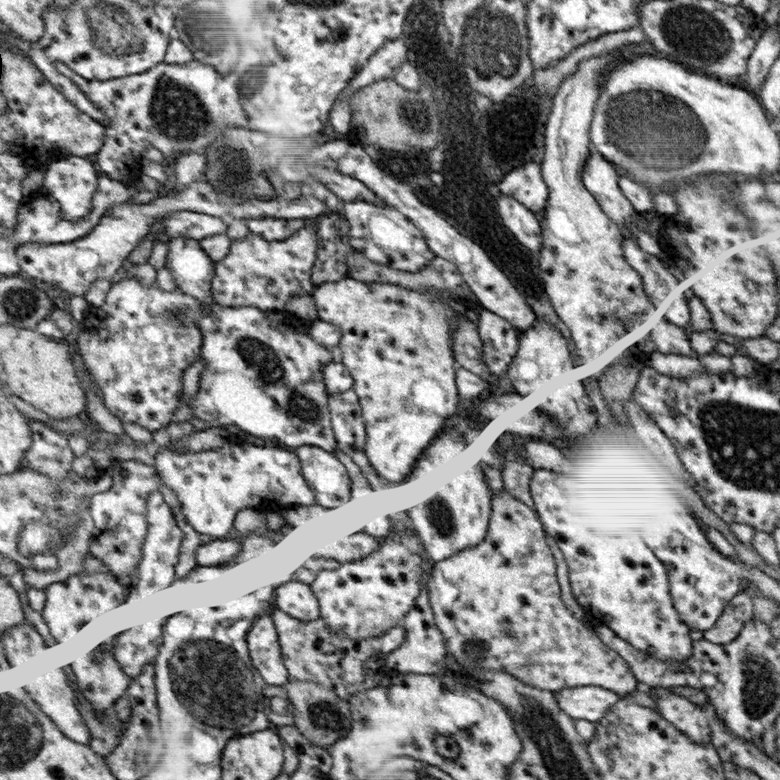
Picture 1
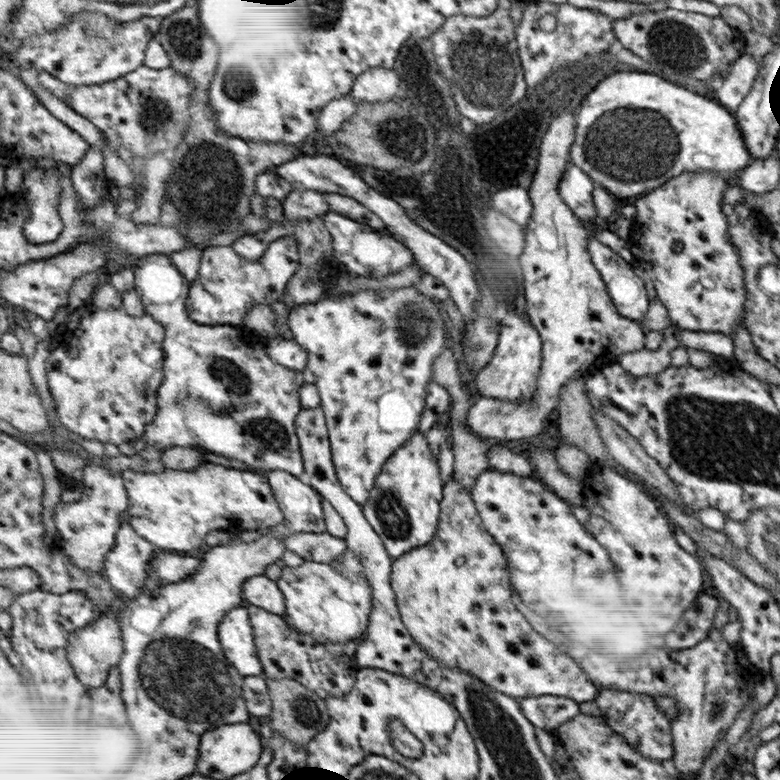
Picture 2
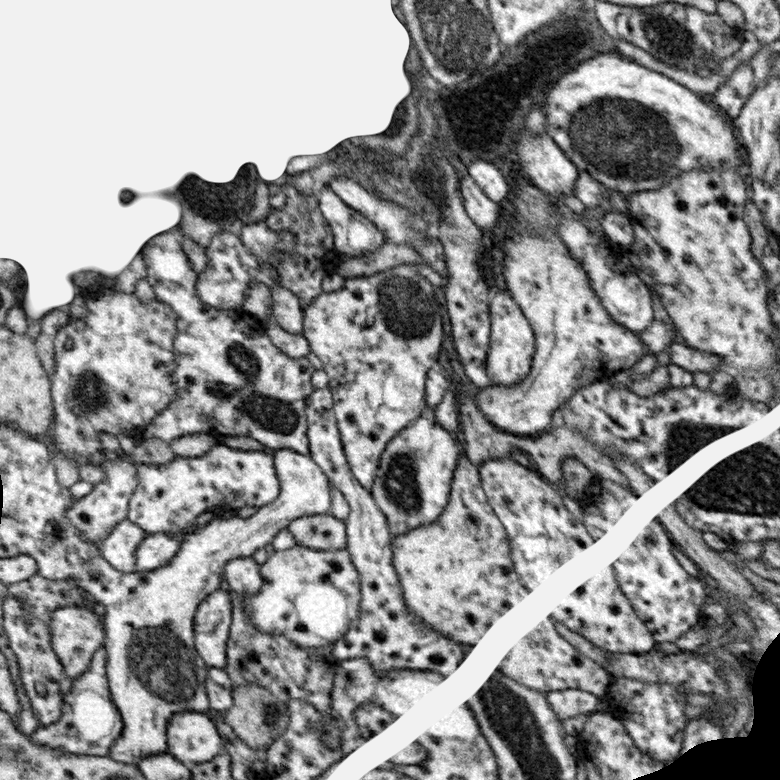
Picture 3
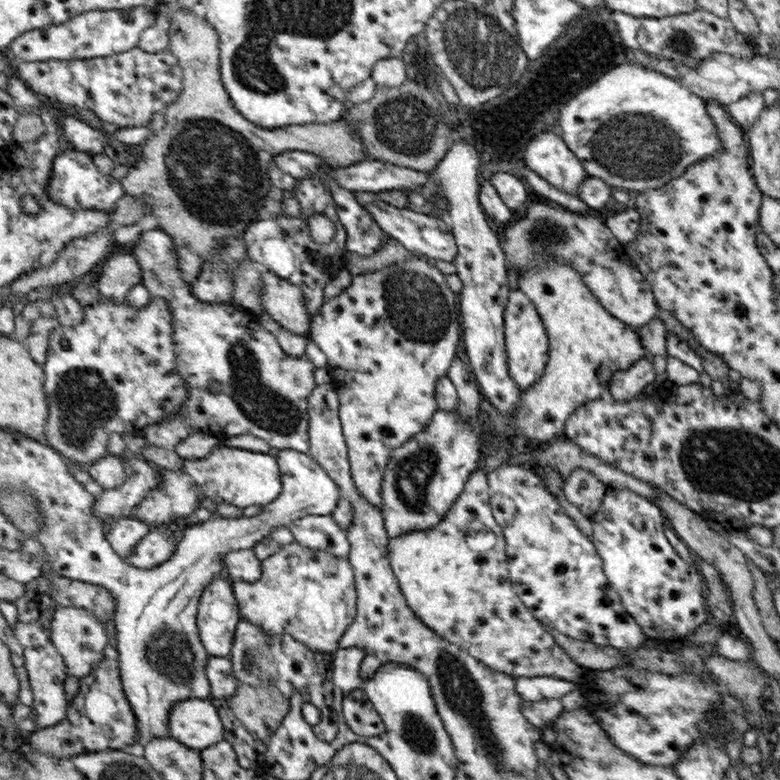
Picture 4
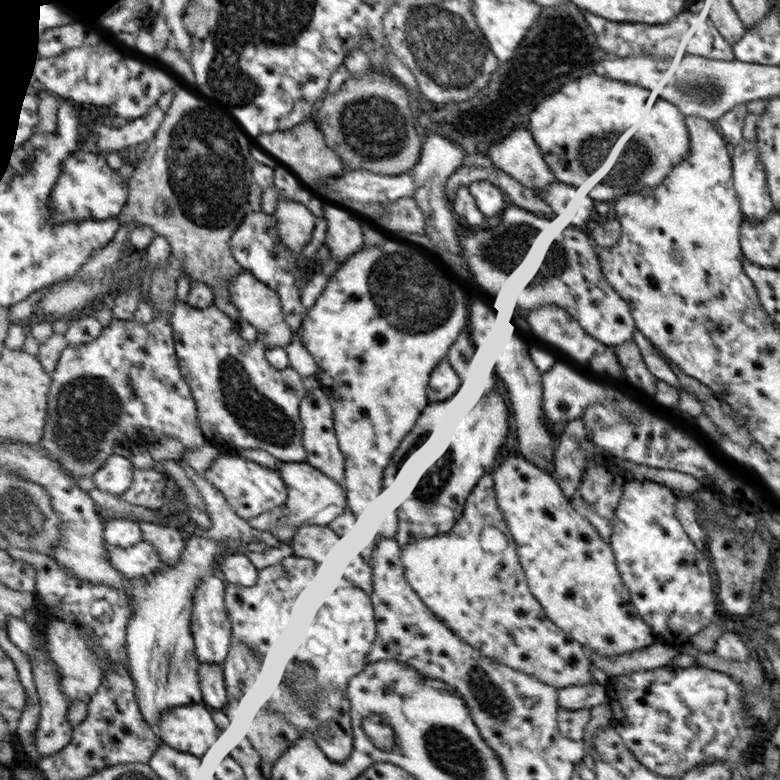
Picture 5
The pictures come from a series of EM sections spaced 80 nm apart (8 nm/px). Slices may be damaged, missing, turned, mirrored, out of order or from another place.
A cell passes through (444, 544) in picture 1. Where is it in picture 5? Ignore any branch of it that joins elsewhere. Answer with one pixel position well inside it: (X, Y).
(443, 473)

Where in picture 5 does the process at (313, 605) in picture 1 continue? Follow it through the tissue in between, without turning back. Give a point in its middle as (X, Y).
(237, 569)

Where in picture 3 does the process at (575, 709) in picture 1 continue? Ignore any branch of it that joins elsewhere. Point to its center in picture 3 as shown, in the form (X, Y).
(566, 703)

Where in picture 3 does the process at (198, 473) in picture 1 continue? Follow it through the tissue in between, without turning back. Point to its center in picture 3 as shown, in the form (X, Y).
(172, 497)

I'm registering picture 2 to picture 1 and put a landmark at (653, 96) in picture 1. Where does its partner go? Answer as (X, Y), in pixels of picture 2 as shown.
(635, 113)

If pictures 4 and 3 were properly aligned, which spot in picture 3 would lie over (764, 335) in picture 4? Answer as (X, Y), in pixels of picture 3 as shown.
(763, 341)

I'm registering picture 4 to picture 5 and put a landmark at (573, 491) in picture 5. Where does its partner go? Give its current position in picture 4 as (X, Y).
(559, 499)

